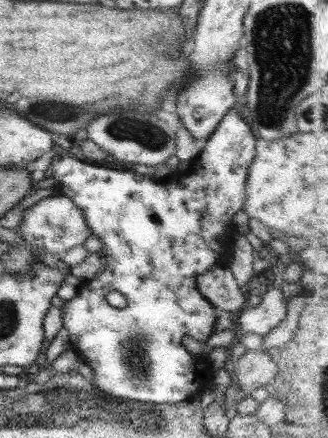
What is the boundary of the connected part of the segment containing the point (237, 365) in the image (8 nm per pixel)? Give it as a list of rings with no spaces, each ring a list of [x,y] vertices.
[[[245,351],[232,361],[232,371],[240,393],[248,395],[255,388],[270,383],[277,372],[277,366],[264,351]]]

